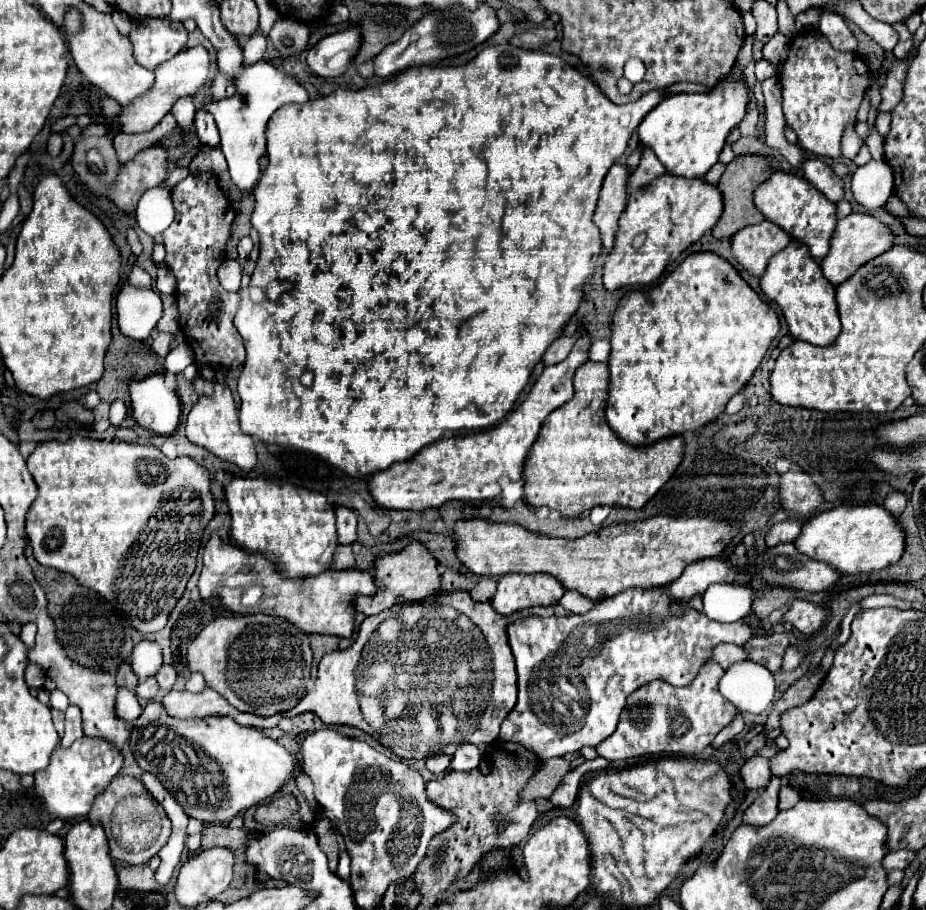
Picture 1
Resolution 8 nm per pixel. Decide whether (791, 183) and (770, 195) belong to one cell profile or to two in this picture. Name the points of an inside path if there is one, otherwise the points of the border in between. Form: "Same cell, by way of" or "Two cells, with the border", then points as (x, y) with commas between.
Same cell, by way of (777, 184)

